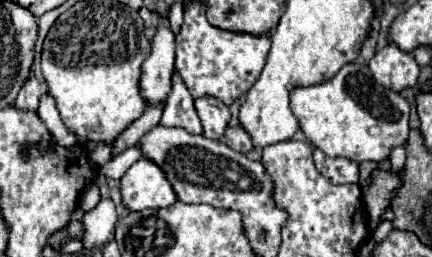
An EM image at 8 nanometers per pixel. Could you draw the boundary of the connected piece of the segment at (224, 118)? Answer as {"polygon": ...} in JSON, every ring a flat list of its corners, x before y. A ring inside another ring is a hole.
{"polygon":[[198,98,196,110,204,126,204,136,222,140,230,122,230,110,216,98]]}

